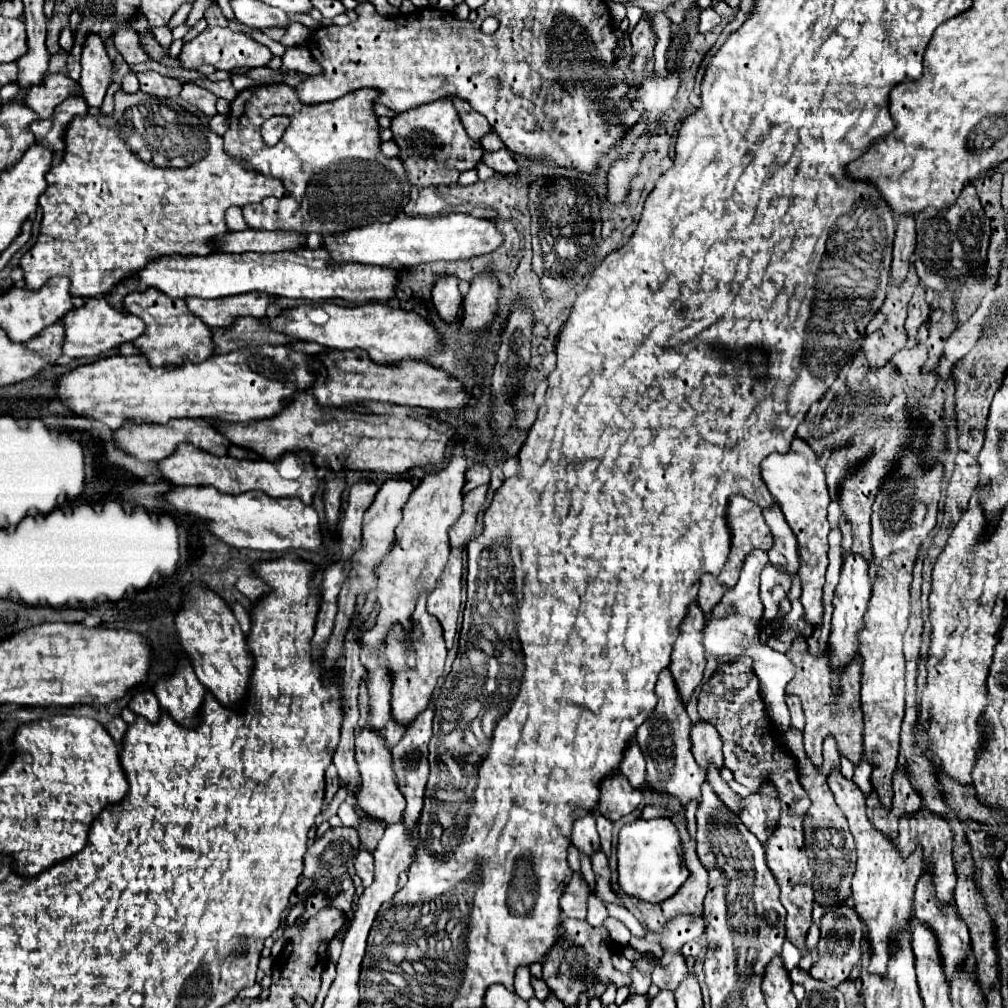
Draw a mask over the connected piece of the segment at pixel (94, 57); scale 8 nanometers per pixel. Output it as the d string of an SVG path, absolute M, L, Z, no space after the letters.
M88 34L82 46L82 76L78 84L90 106L102 106L104 94L110 86L110 68L112 64L102 38Z

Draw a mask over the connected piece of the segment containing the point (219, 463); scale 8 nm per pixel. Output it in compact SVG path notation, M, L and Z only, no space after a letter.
M180 444L174 454L158 462L158 470L162 472L162 478L168 484L176 486L214 486L226 494L242 494L248 490L262 490L270 494L272 498L286 498L286 486L290 486L292 496L296 496L298 480L284 480L278 474L278 468L274 462L268 460L236 460L230 456L214 456L206 454L204 450L198 450L190 444Z

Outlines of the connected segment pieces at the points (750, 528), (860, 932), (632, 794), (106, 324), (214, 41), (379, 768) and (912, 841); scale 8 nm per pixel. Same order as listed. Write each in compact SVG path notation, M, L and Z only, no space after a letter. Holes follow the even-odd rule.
M732 495L730 496L730 502L728 502L728 508L726 508L726 522L728 522L728 528L730 528L730 553L727 562L718 576L717 579L711 577L711 574L703 574L700 579L700 586L697 596L697 604L704 610L704 614L710 614L710 610L714 608L714 602L718 602L718 598L722 598L722 594L726 592L726 586L732 588L739 578L742 563L746 556L760 548L760 550L770 550L772 548L772 532L770 528L766 526L764 518L762 518L762 508L750 500L746 500L742 495ZM719 584L724 584L725 586L720 586ZM702 592L708 592L708 596L704 598Z
M848 902L848 904L836 906L836 908L830 908L830 912L826 912L822 916L822 940L816 946L818 960L816 960L816 964L812 964L810 974L816 980L820 980L820 982L824 982L828 986L836 988L838 984L842 984L848 978L852 966L856 966L860 962L860 956L862 956L860 940L864 936L864 924L862 924L862 918L856 916L856 914L858 912Z
M614 770L612 778L600 782L600 800L596 810L610 820L618 820L630 814L640 804L640 800L640 790L634 788L620 770Z
M88 298L84 306L70 310L60 322L64 324L62 354L68 358L98 356L124 342L132 342L134 338L138 338L138 334L142 334L144 328L144 322L140 318L114 310L114 306L106 298Z
M208 26L194 40L184 42L178 60L180 60L182 68L190 68L190 70L200 70L204 64L208 64L214 70L230 72L234 68L266 66L270 62L270 50L264 44L258 44L256 40L248 38L244 32L234 32L230 28L218 28L218 26Z
M362 728L356 732L356 762L360 768L360 790L358 790L358 798L356 798L360 810L372 818L384 820L386 824L400 820L406 800L396 782L394 760L386 746L386 738L380 730Z
M920 808L916 812L904 812L898 820L900 824L900 832L896 838L896 844L900 846L902 854L910 854L918 844L922 844L924 854L926 854L926 862L930 862L930 858L934 858L934 882L936 882L936 894L938 898L942 898L942 902L946 902L946 898L952 900L952 890L956 884L956 866L954 866L954 858L952 858L952 848L954 848L954 832L952 832L952 820L932 812L928 808Z

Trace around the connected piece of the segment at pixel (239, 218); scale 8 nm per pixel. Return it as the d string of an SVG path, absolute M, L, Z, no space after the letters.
M231 206L225 213L225 221L228 228L232 231L242 231L249 229L247 223L244 221L241 208Z

